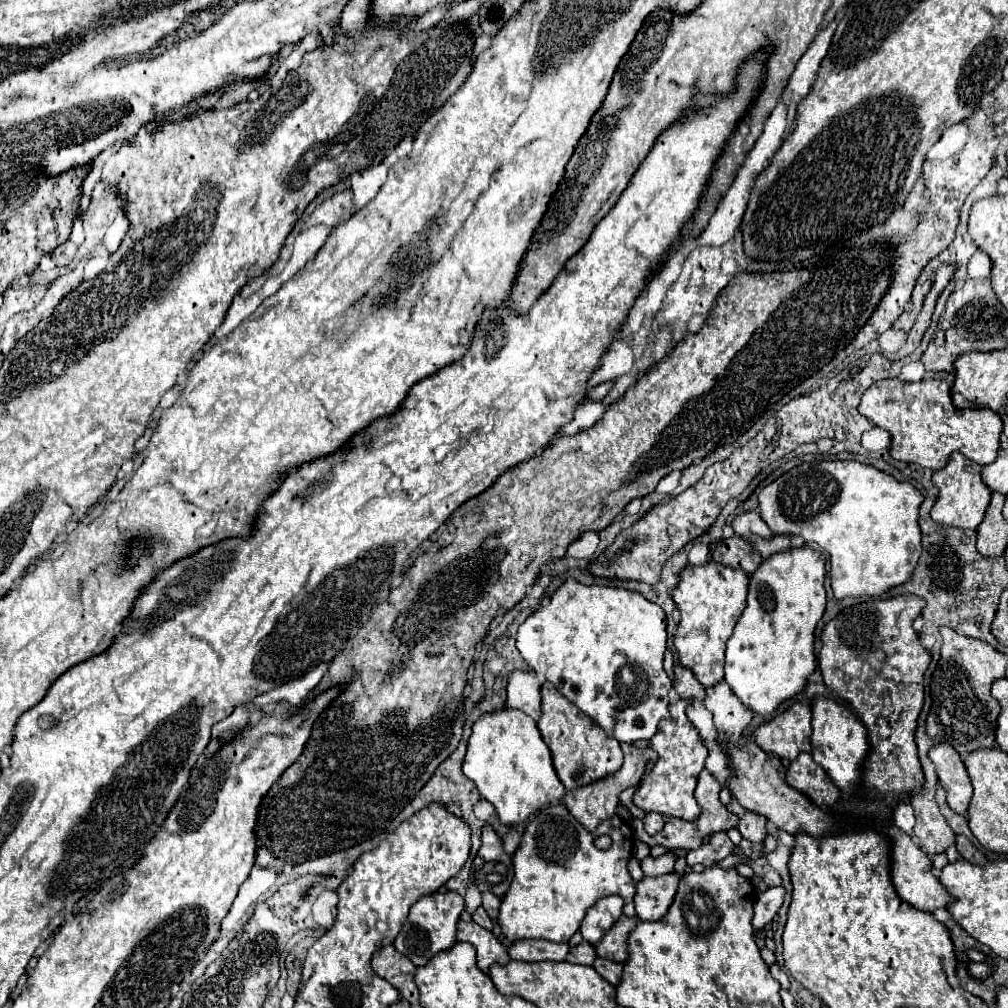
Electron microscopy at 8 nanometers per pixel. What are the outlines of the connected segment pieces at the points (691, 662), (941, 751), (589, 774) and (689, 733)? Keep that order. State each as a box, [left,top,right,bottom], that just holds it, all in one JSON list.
[[673,561,749,687],[929,743,973,815],[537,681,623,789],[633,699,707,821]]

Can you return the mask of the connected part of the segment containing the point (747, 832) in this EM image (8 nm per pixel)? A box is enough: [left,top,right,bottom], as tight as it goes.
[725,799,767,843]

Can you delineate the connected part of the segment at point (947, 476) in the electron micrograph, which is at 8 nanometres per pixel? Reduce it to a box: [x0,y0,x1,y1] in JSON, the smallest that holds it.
[931,453,991,529]

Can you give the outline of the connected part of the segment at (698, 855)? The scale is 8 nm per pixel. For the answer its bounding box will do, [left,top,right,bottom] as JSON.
[687,833,735,865]

